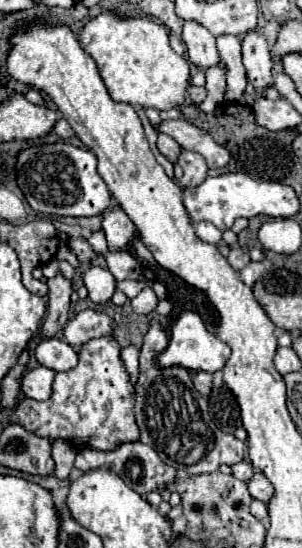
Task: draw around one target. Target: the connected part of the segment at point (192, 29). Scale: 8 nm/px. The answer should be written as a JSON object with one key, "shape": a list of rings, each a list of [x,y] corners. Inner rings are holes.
{"shape":[[[187,20],[183,26],[183,42],[187,44],[187,54],[191,62],[197,64],[199,68],[205,70],[209,66],[223,64],[215,50],[215,36],[201,24]]]}

